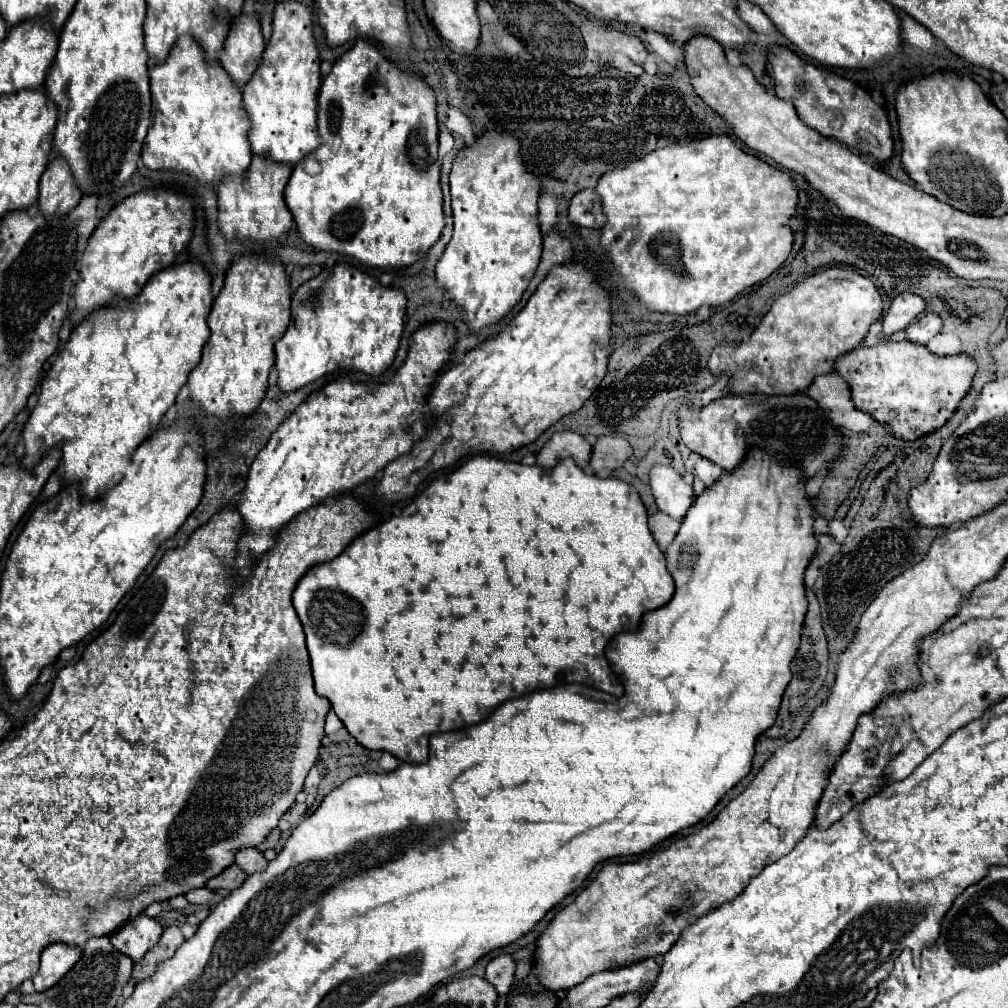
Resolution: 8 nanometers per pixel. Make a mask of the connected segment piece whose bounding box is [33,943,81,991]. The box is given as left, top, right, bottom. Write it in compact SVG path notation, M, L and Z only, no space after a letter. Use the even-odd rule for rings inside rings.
M53 943L41 953L41 969L33 977L35 989L45 991L53 987L77 961L81 959L81 949L63 945L63 943Z

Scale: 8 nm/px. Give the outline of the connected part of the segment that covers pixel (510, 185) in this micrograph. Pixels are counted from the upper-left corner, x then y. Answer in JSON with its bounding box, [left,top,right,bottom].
[437,131,543,331]

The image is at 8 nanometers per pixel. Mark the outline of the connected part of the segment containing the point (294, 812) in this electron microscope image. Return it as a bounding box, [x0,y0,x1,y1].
[279,803,307,831]

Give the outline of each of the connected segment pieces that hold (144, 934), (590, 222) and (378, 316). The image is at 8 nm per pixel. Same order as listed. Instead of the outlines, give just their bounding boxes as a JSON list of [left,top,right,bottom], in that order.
[[109,913,163,961],[569,189,605,229],[275,263,405,391]]

